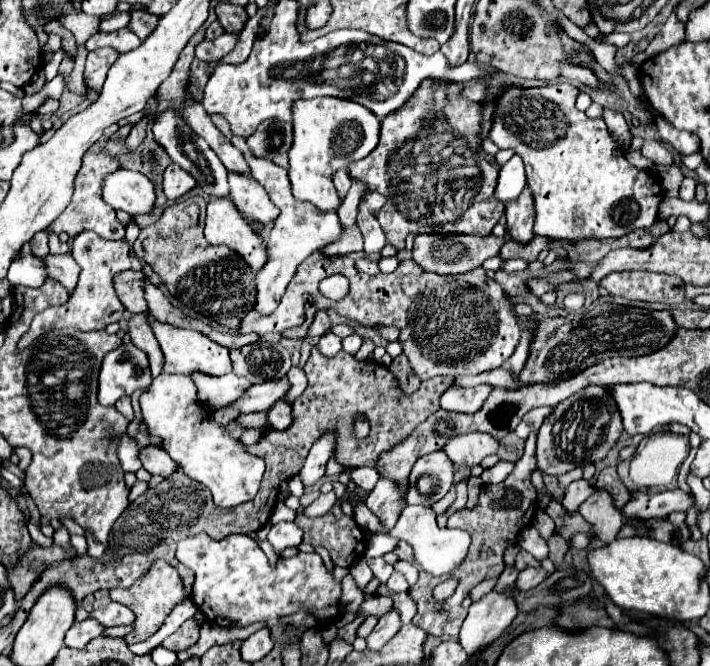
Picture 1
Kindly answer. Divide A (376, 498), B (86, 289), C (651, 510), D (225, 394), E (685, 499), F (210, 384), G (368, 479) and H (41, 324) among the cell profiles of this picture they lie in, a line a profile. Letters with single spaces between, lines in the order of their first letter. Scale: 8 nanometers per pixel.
A
B H
C E
D F
G

